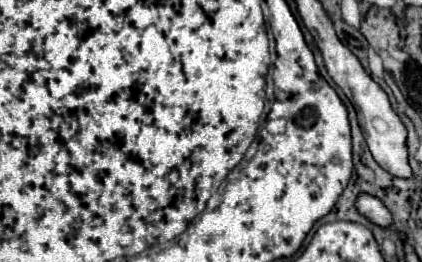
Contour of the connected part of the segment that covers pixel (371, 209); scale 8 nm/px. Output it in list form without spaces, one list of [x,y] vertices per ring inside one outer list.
[[[361,194],[357,198],[357,208],[363,216],[367,216],[371,222],[379,224],[379,226],[391,226],[393,218],[389,214],[389,210],[383,206],[383,202],[379,202],[377,198],[369,196],[369,194]]]

